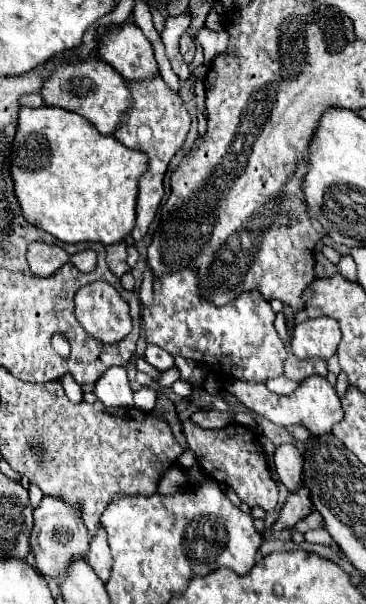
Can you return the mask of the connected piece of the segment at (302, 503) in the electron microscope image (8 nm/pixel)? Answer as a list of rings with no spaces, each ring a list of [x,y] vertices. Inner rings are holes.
[[[302,487],[298,493],[292,493],[286,501],[286,505],[280,509],[278,519],[274,521],[272,529],[280,531],[280,529],[290,529],[294,527],[300,519],[304,519],[312,509],[312,503],[308,499],[308,489]]]

